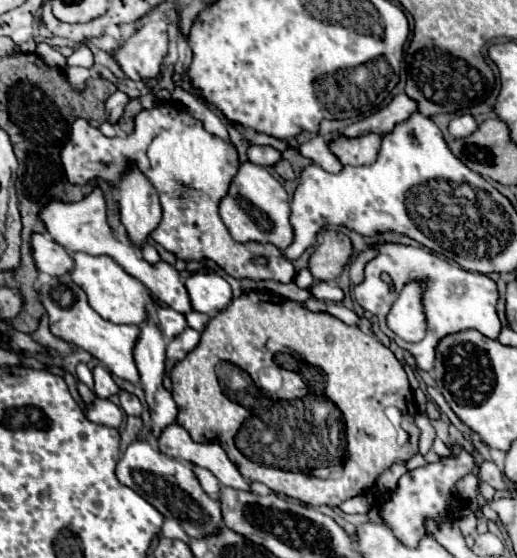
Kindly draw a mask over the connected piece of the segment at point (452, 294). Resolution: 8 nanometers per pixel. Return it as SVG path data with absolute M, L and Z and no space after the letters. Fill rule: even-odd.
M382 243L376 247L378 255L366 263L366 279L354 287L356 301L370 313L374 313L380 319L380 329L396 341L402 349L406 349L414 359L416 365L424 371L430 371L434 365L434 349L436 343L450 333L458 333L464 329L478 329L482 335L496 339L500 333L500 319L496 313L496 301L500 297L496 281L482 273L472 273L462 267L456 267L428 249L414 247L414 245L402 245L402 243ZM410 281L418 281L424 285L422 291L422 309L426 317L426 337L420 343L408 343L398 341L398 335L394 335L386 325L386 315L394 301L398 299L398 293L402 287Z

